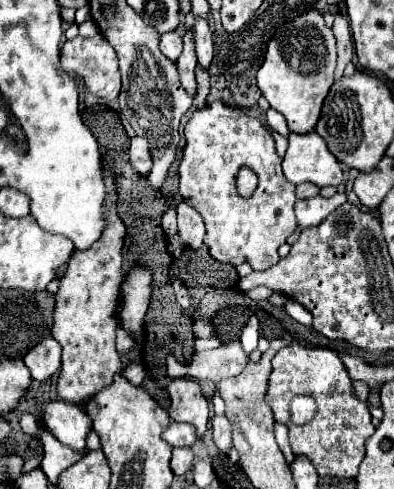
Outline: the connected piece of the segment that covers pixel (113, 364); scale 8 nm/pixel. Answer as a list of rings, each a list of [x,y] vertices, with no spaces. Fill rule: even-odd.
[[[105,171],[105,185],[109,189],[107,197],[107,219],[109,225],[89,251],[75,251],[61,287],[57,291],[57,307],[53,313],[53,337],[63,347],[63,367],[57,381],[57,393],[63,401],[85,405],[89,397],[99,393],[103,387],[113,383],[113,377],[123,371],[121,357],[115,349],[115,329],[117,319],[113,315],[121,285],[121,247],[125,237],[125,225],[115,211],[115,181]]]

